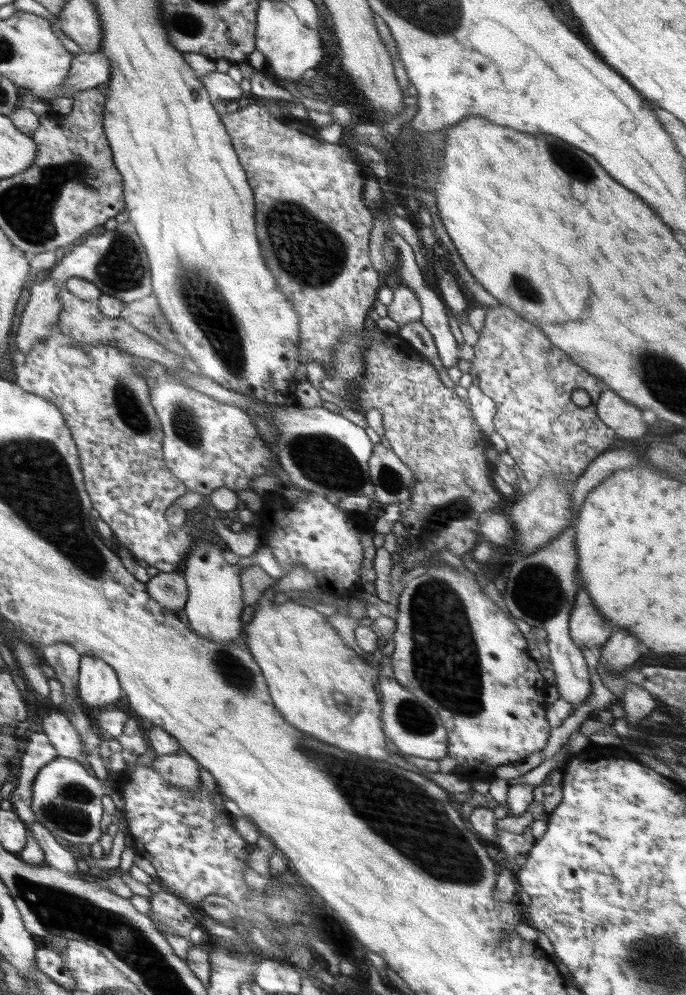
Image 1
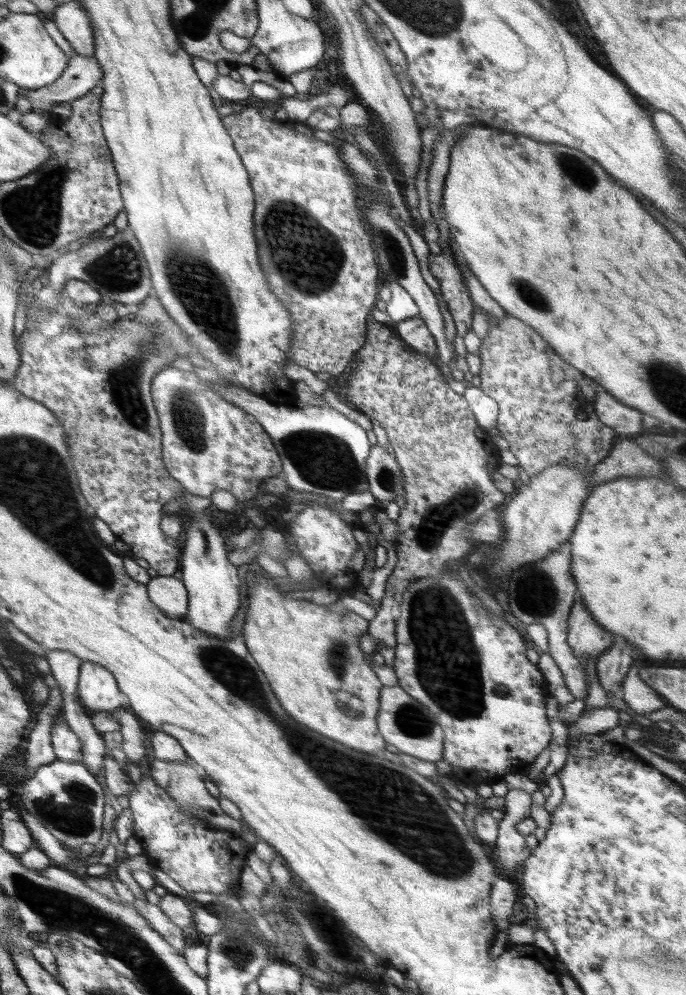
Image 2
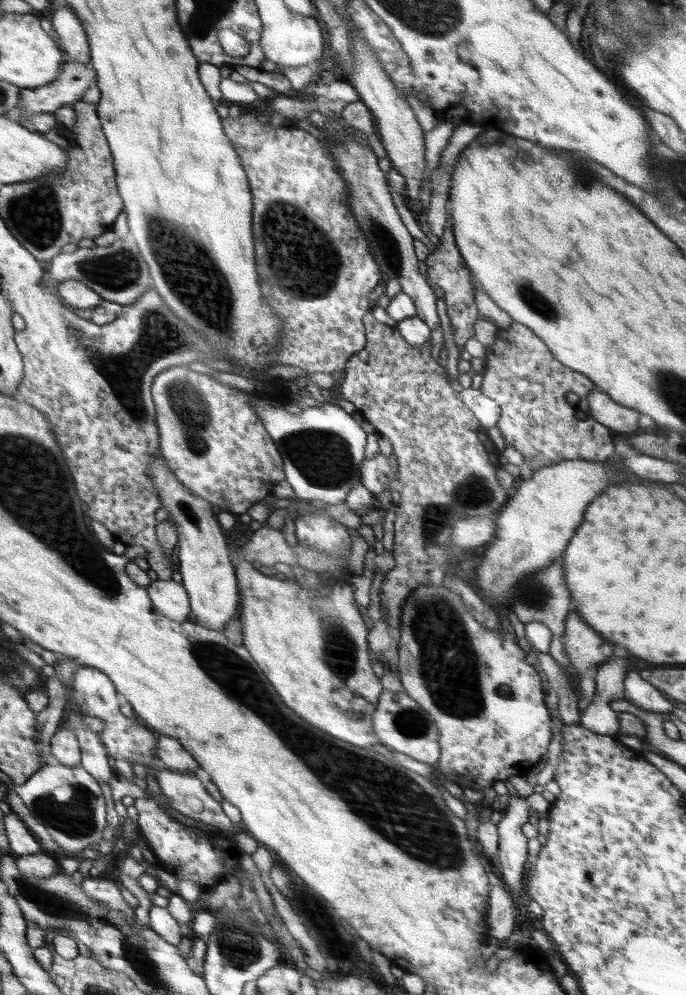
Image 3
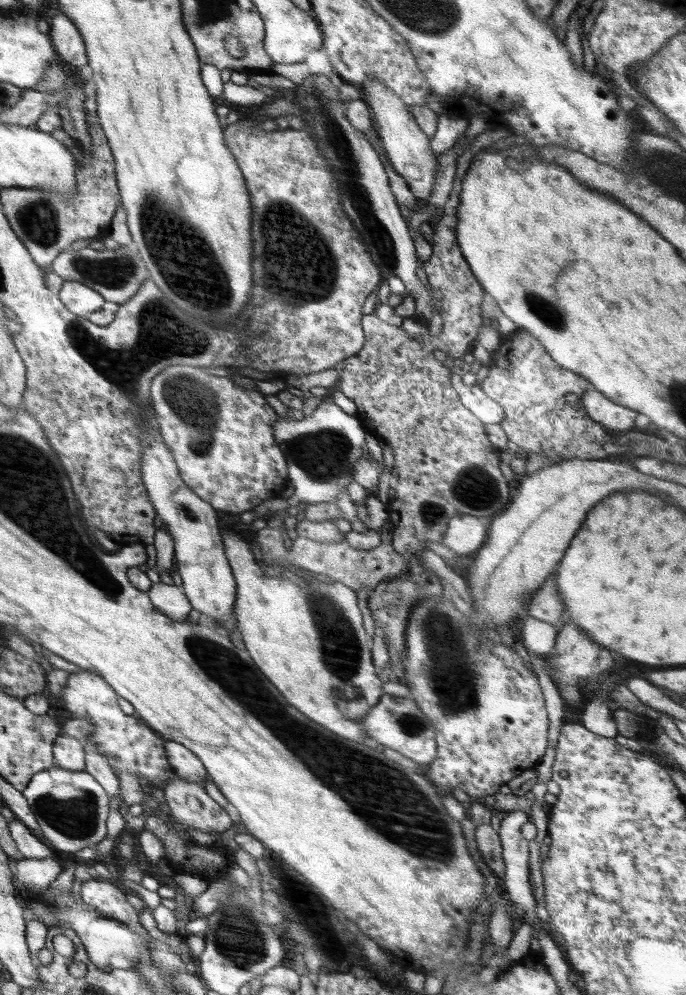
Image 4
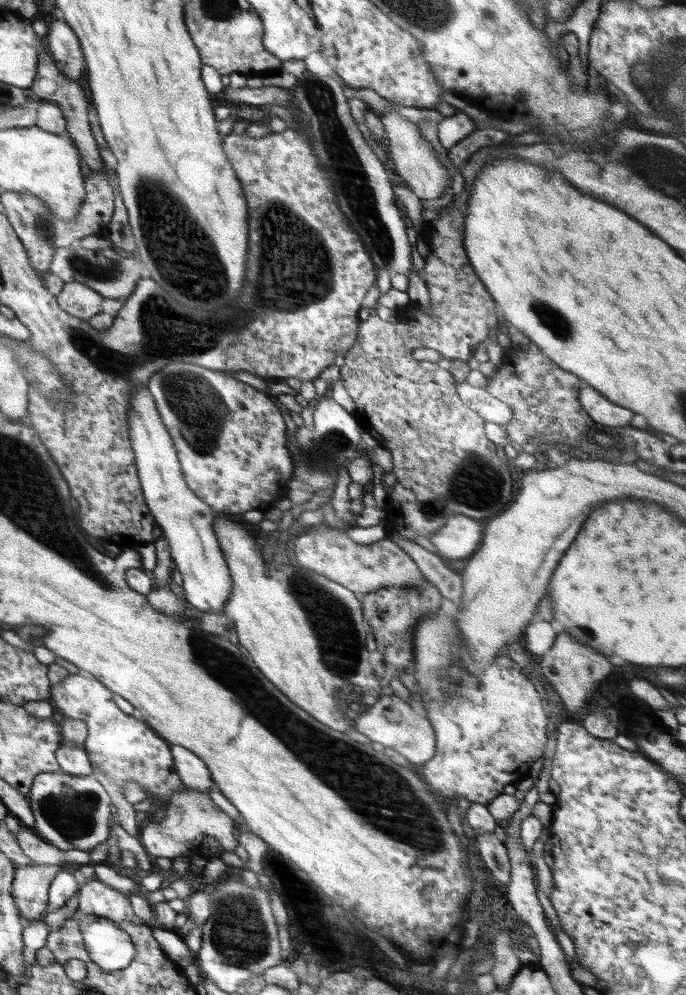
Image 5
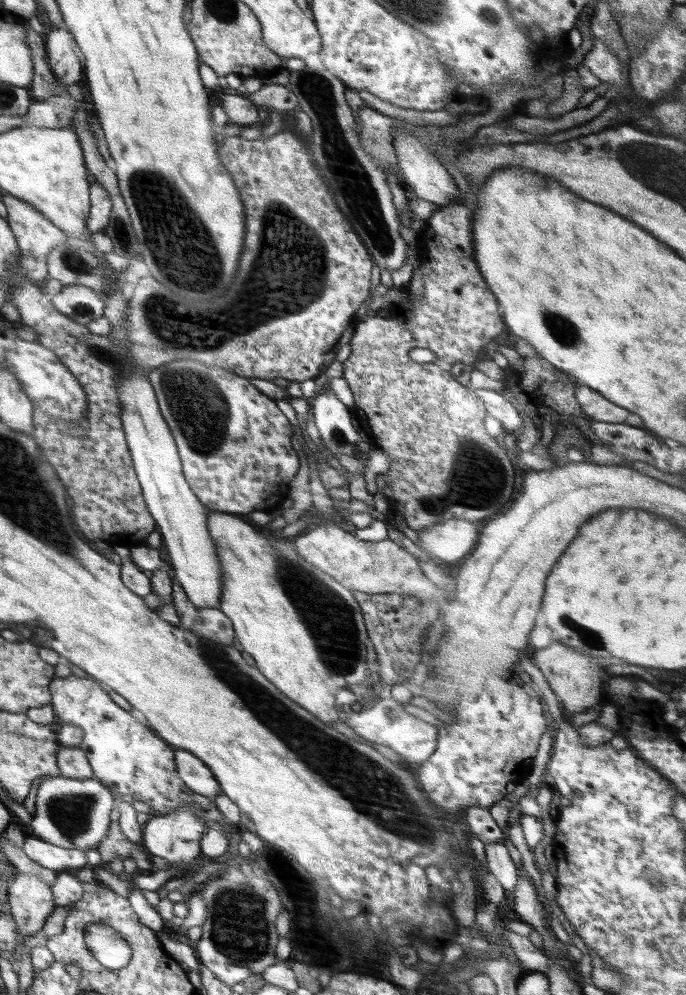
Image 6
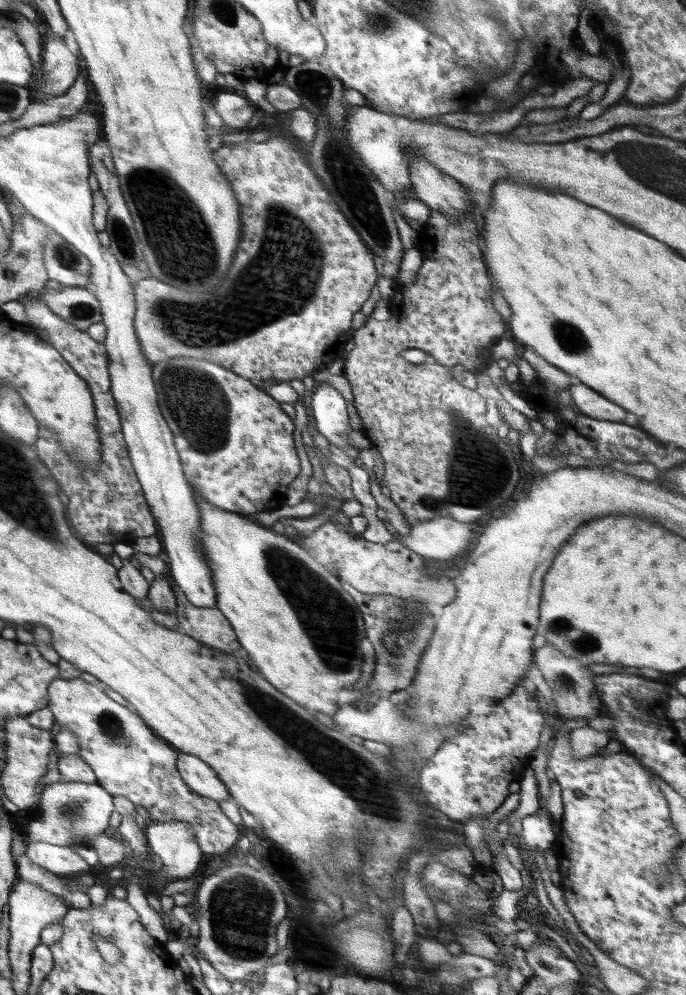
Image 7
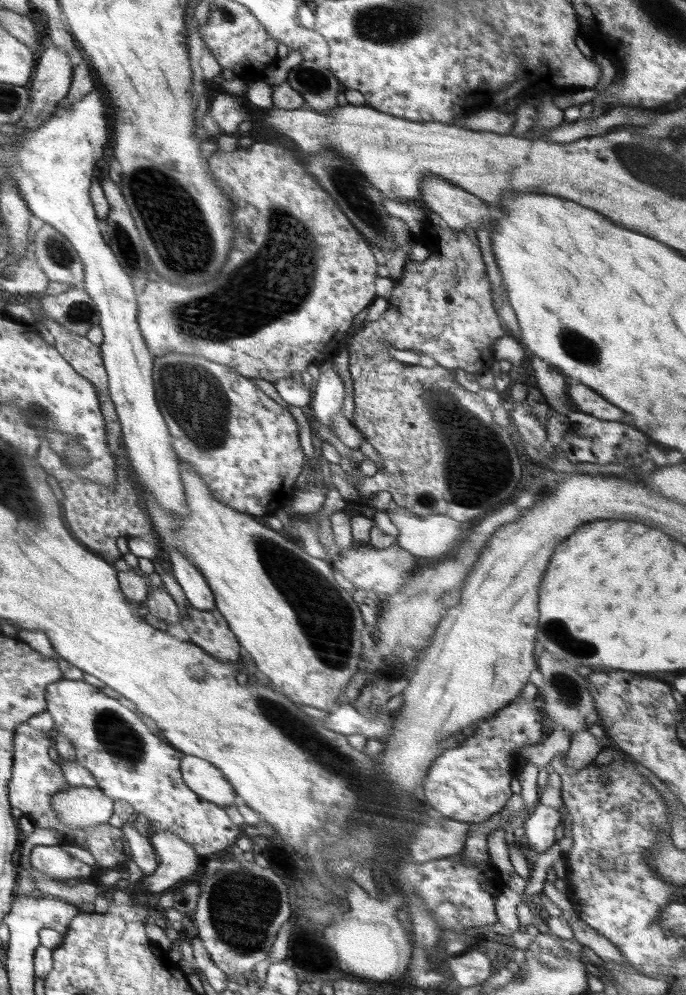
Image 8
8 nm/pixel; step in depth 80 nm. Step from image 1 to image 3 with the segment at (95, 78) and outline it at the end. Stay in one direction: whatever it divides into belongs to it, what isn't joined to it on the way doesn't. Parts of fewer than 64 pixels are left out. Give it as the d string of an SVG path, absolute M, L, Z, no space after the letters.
M77 60L68 61L56 80L43 87L25 88L24 92L20 92L18 106L5 117L26 124L36 114L54 114L62 106L80 101L84 92L90 88L94 75L94 71L88 71L87 64Z

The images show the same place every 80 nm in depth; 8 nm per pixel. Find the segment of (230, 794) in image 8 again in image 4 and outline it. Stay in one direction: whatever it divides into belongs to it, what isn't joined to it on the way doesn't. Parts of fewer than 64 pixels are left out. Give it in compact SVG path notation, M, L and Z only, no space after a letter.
M172 740L167 742L167 757L175 769L175 776L190 782L205 784L206 770L202 762L192 752L188 752L182 744L176 744Z

